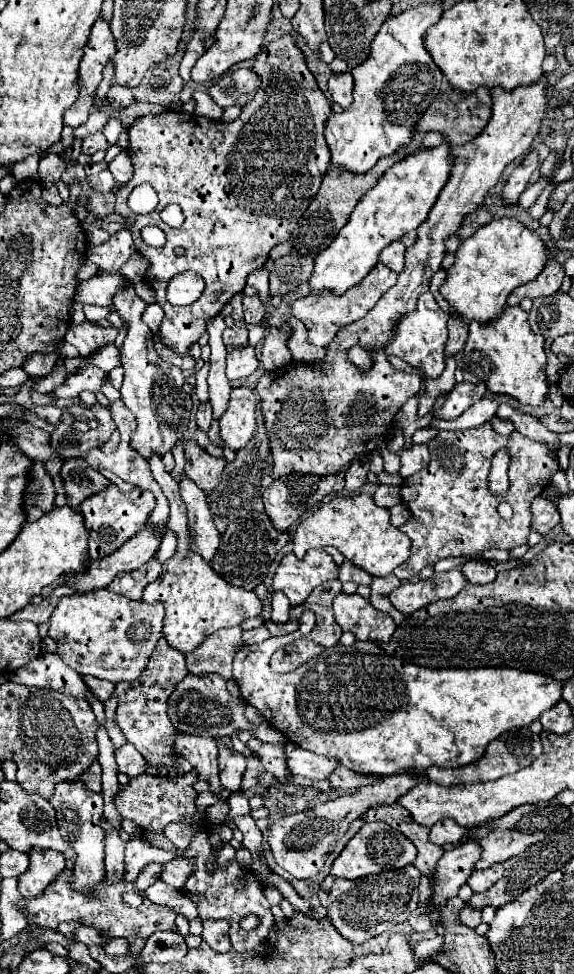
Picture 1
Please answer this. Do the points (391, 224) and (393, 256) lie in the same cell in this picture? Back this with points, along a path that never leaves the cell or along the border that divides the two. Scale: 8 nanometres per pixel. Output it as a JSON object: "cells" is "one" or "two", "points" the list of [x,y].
{"cells":"two","points":[[379,262],[379,256],[382,254],[382,251],[388,245],[391,245],[394,241],[400,240]]}

